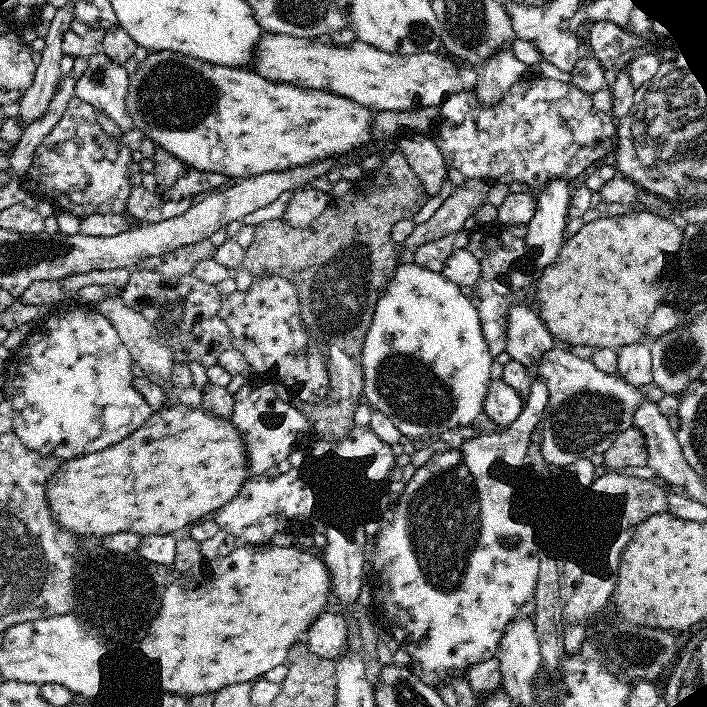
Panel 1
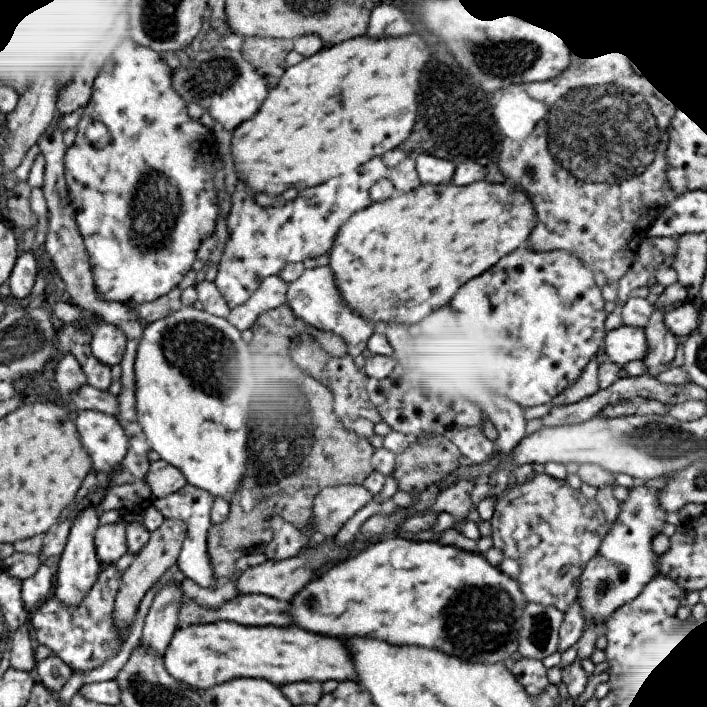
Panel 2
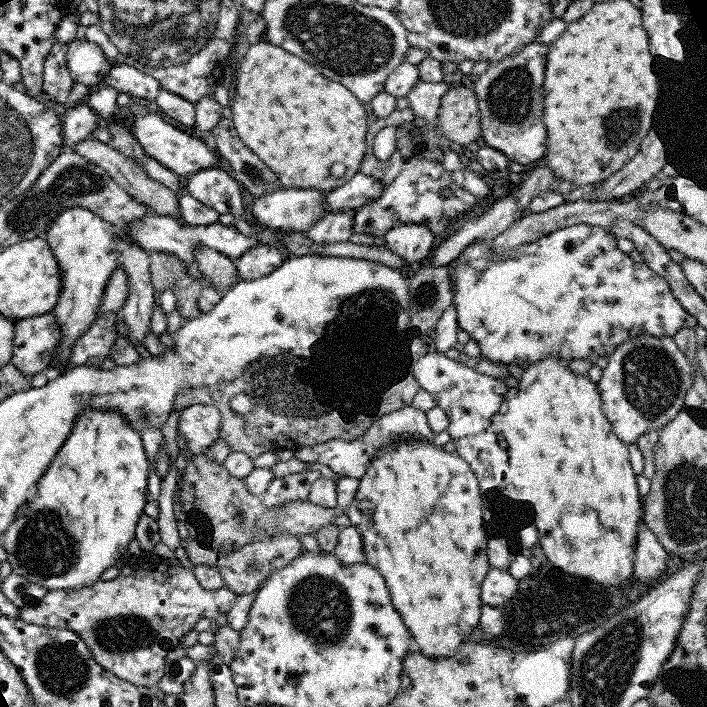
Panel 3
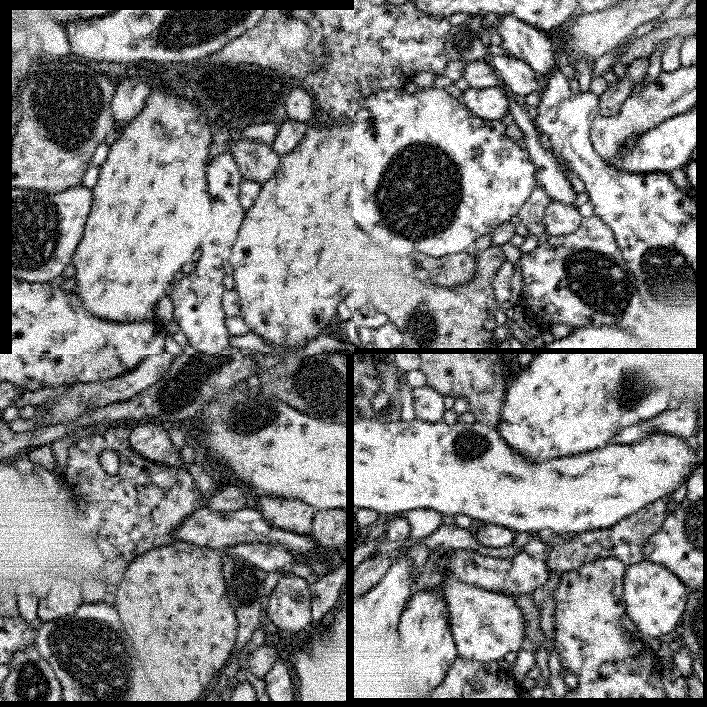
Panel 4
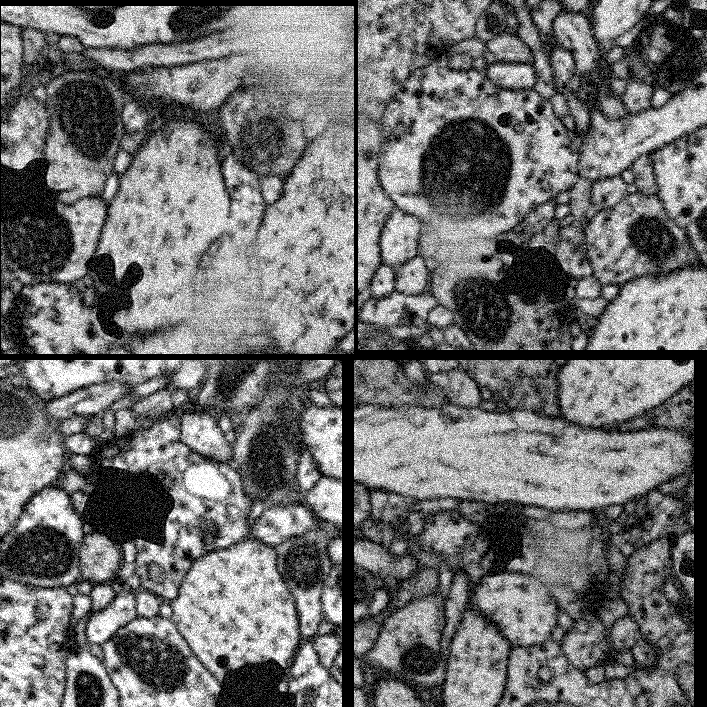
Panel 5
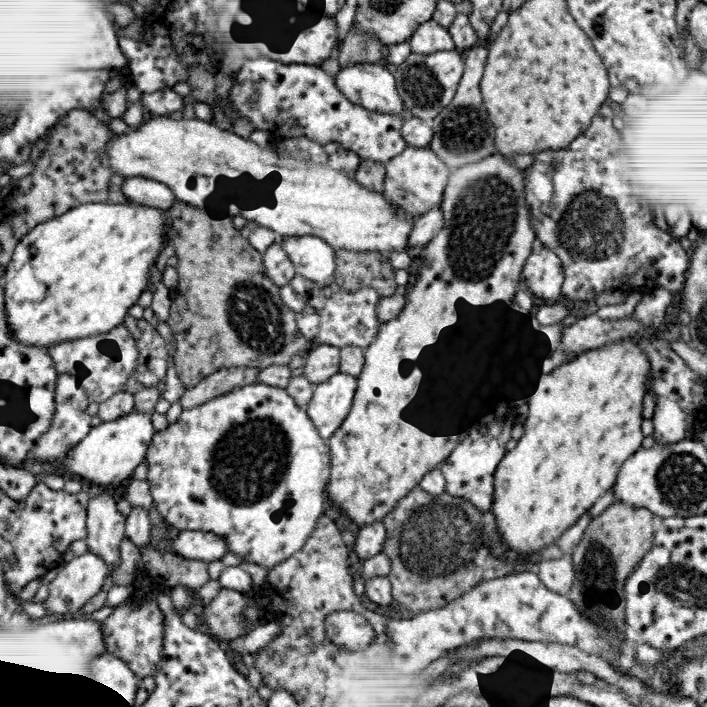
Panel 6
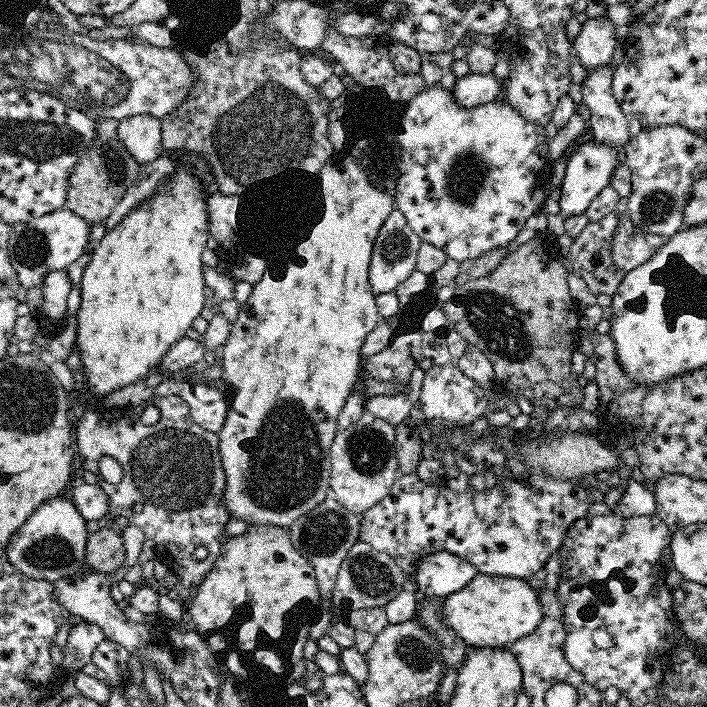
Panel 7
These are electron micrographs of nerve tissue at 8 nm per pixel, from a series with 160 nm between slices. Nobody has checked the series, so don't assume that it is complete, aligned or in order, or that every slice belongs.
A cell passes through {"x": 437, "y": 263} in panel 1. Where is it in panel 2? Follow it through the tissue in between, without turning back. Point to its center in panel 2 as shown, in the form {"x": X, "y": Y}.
{"x": 192, "y": 507}

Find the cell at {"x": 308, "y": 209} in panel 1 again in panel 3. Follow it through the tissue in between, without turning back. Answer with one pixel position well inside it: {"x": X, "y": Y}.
{"x": 199, "y": 424}

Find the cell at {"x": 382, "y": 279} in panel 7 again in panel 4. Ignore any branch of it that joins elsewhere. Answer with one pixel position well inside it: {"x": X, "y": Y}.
{"x": 355, "y": 241}

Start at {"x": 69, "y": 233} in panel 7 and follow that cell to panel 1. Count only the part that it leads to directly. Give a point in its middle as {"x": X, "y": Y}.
{"x": 327, "y": 636}

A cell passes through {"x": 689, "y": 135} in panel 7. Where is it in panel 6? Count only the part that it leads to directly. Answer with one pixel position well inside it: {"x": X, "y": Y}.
{"x": 71, "y": 423}

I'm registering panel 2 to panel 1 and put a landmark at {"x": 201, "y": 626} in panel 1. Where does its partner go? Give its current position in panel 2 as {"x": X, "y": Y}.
{"x": 380, "y": 91}

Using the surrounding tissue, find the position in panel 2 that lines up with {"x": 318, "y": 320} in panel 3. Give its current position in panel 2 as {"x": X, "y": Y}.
{"x": 217, "y": 411}

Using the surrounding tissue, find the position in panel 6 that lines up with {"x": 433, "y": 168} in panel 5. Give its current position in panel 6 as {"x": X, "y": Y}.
{"x": 282, "y": 470}

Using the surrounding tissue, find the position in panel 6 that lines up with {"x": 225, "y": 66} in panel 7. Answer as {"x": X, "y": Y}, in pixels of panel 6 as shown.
{"x": 460, "y": 615}

